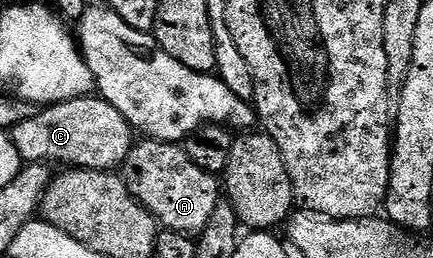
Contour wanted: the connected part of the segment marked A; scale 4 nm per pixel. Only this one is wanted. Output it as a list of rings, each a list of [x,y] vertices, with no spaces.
[[[142,138],[134,142],[131,153],[119,168],[119,174],[133,198],[138,199],[166,231],[196,236],[211,221],[215,205],[223,199],[223,187],[218,176],[199,169],[199,165],[187,157],[181,143]]]

